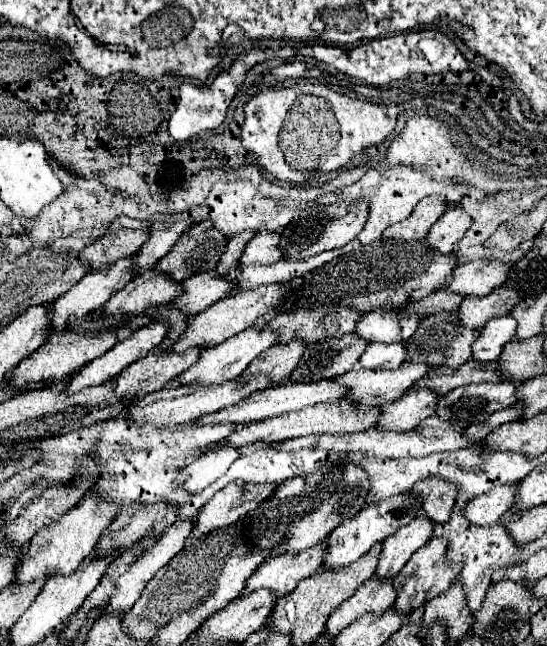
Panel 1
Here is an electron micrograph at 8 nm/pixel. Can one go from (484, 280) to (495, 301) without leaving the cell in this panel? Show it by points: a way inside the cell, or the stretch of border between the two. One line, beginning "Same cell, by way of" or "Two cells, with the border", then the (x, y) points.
Two cells, with the border (466, 296), (485, 296), (486, 294), (490, 294), (490, 292), (493, 292), (495, 289), (498, 289), (499, 287), (505, 285)

